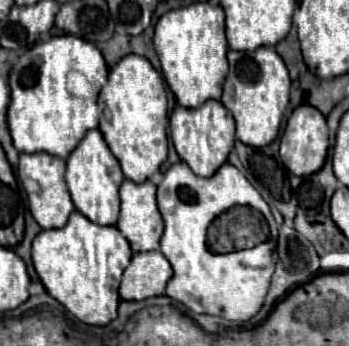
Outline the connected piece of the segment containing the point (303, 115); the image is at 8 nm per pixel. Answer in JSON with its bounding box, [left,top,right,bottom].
[280,105,328,175]

